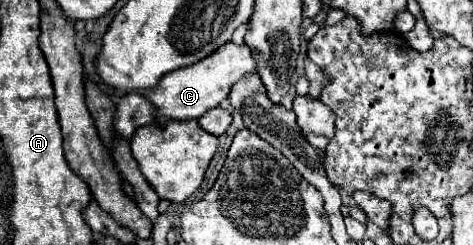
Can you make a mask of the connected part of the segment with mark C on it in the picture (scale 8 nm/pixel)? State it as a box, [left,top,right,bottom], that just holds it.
[143,42,257,126]

